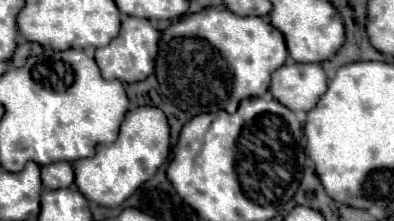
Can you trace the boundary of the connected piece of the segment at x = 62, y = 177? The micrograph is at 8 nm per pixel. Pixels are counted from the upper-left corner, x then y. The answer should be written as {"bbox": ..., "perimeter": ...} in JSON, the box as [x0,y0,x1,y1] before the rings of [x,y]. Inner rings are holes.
{"bbox":[41,162,73,190],"perimeter":[[[55,162],[49,166],[41,166],[43,186],[49,190],[67,188],[73,184],[73,168],[69,162]]]}

